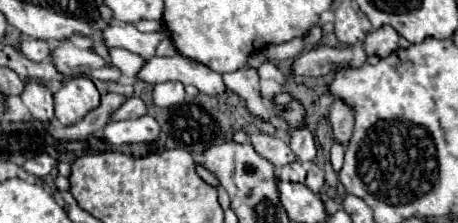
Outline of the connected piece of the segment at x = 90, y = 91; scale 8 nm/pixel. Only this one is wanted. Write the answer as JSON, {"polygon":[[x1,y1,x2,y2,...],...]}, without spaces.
{"polygon":[[78,76,64,82,62,88,54,94,54,112,60,124,64,126,78,122,98,104,100,104,100,94,94,82,86,76]]}

